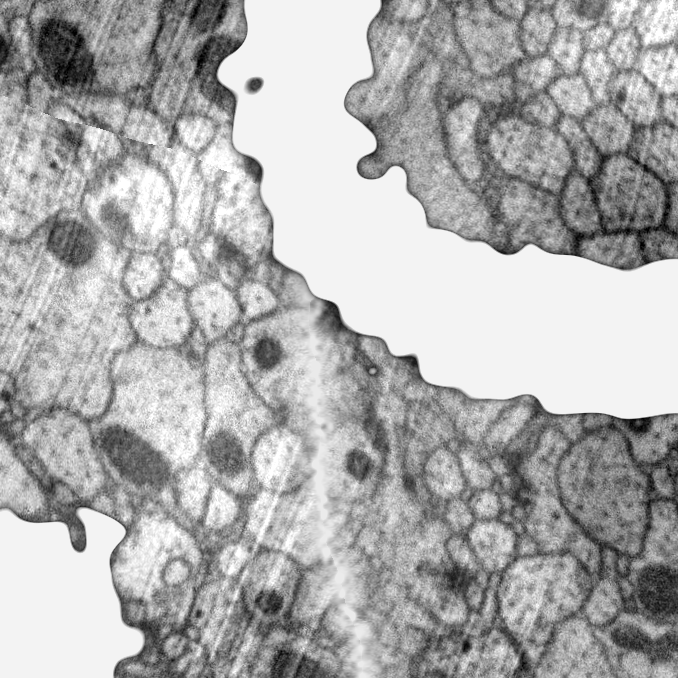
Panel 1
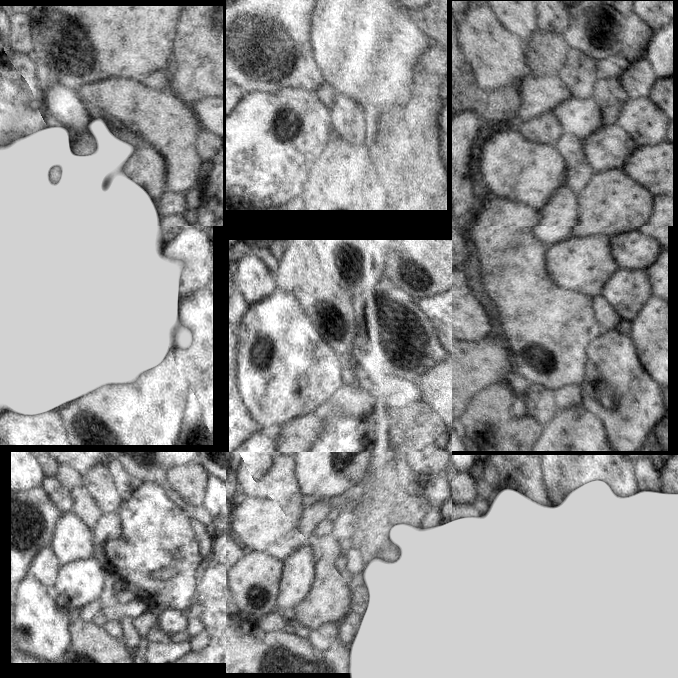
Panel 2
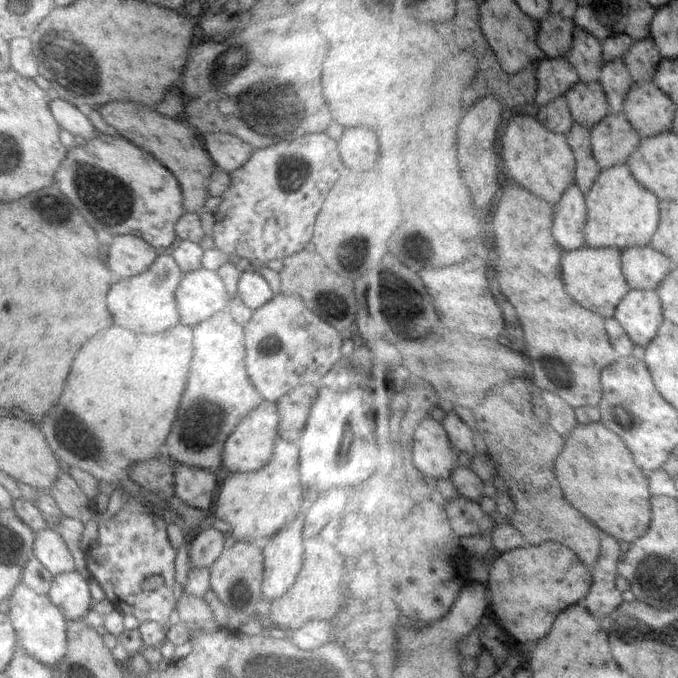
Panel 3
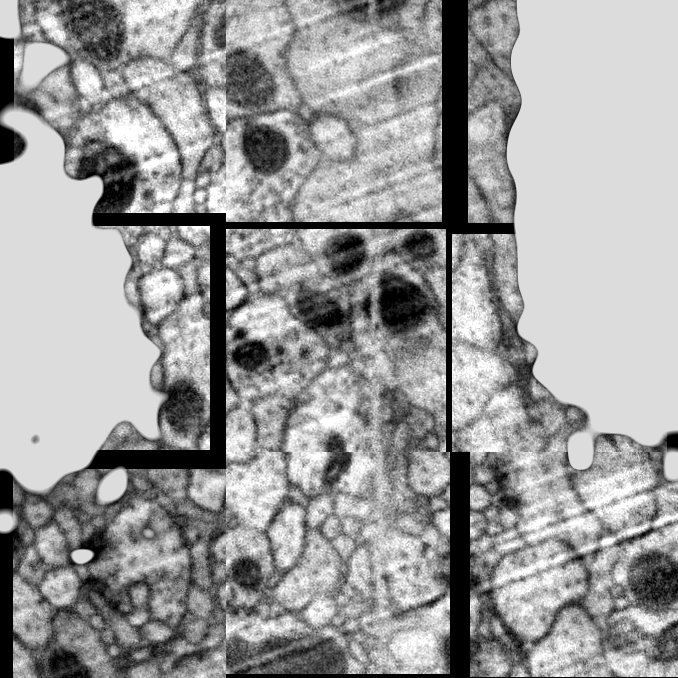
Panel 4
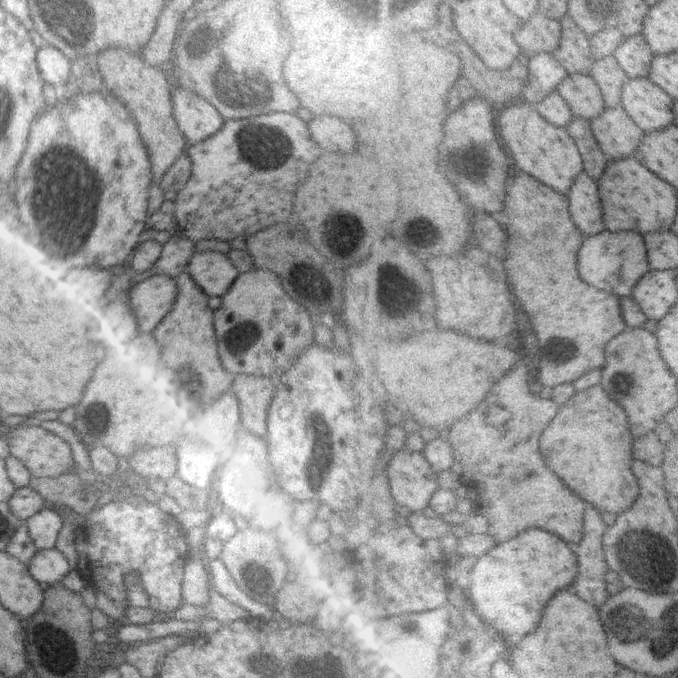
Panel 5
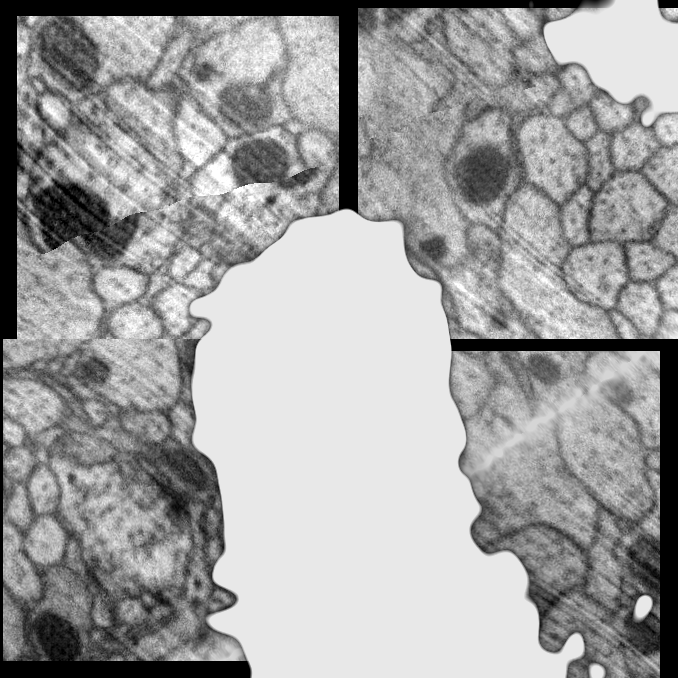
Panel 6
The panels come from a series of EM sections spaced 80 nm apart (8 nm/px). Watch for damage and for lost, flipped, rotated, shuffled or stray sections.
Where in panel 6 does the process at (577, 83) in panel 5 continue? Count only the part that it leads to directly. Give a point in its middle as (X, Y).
(617, 112)

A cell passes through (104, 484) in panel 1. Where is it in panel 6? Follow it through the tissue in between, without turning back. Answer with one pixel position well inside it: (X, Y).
(37, 408)

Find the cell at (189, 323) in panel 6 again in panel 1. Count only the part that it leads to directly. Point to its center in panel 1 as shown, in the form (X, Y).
(213, 307)

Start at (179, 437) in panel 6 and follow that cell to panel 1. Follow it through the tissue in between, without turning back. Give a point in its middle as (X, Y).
(223, 510)

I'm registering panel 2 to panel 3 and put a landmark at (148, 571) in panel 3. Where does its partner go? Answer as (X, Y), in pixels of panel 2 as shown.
(167, 561)

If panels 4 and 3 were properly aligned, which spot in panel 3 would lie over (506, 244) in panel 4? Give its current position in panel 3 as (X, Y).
(505, 239)

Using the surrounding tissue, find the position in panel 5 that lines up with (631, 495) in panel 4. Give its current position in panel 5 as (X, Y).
(613, 475)

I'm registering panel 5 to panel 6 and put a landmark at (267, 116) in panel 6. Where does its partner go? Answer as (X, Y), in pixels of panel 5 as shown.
(263, 99)

